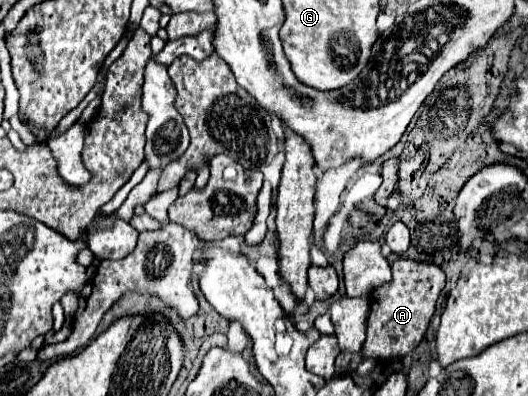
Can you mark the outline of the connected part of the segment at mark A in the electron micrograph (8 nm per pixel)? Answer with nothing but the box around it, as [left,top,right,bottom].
[335,259,445,372]

